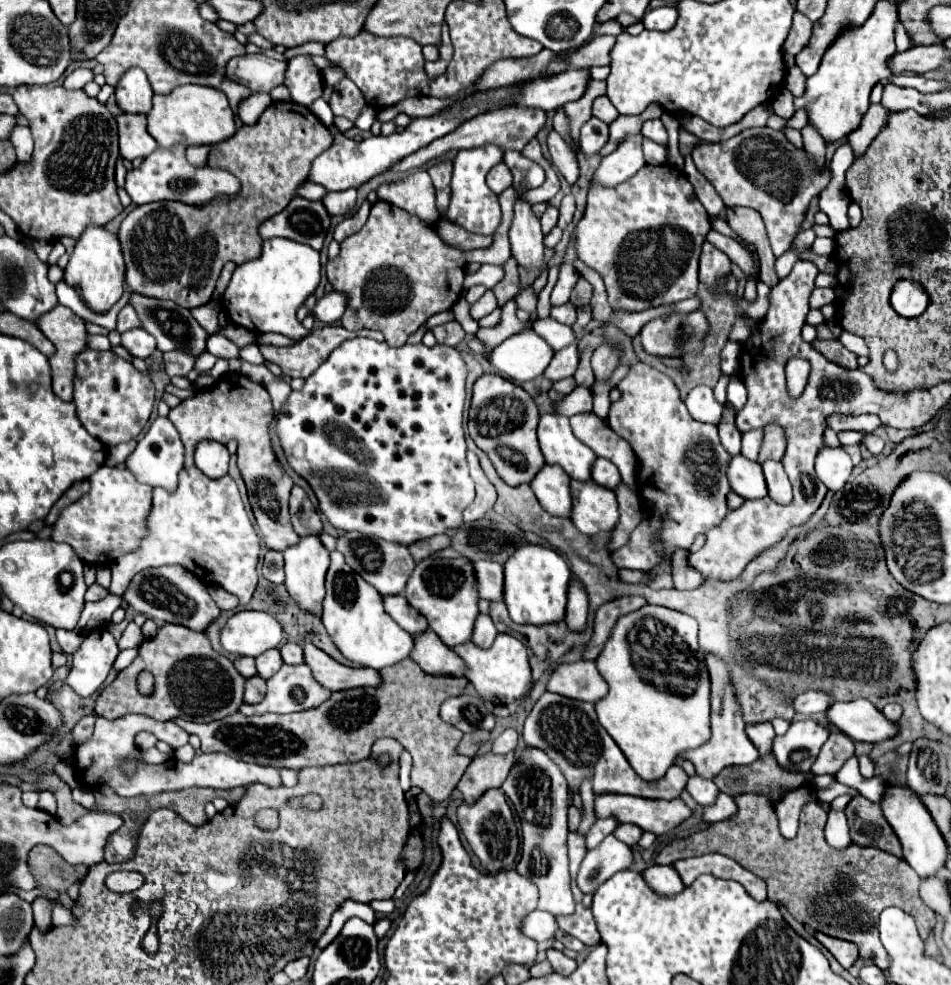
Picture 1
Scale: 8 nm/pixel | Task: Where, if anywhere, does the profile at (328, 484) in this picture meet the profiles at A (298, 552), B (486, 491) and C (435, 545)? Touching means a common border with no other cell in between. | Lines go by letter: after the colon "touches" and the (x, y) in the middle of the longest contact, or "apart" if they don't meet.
A: apart
B: touches (474, 487)
C: touches (425, 538)

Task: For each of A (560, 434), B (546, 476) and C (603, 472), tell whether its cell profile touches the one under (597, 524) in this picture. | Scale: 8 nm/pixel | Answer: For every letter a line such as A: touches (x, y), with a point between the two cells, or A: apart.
A: touches (580, 480)
B: touches (571, 498)
C: touches (602, 485)

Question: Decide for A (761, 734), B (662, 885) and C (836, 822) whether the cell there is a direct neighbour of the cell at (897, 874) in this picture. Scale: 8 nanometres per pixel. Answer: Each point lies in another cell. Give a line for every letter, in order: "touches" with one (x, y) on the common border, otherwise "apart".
A: apart
B: touches (661, 864)
C: touches (827, 842)

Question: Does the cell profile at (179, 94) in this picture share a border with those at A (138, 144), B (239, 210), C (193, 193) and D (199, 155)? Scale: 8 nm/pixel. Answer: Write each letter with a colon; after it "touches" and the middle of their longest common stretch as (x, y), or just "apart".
A: touches (149, 133)
B: touches (226, 139)
C: touches (174, 145)
D: touches (200, 145)

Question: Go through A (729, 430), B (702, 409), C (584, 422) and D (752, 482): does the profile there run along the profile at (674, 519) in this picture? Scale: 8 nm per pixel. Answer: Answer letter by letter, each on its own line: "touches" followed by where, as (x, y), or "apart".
A: touches (721, 443)
B: touches (696, 419)
C: touches (628, 444)
D: touches (727, 476)

